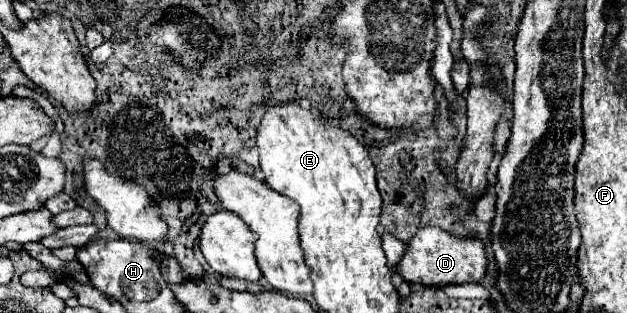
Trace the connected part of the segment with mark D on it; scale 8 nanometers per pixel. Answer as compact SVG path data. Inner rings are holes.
M420 228L416 236L408 242L408 248L396 266L396 272L408 284L420 286L442 286L442 284L464 284L464 282L480 282L486 272L484 244L480 240L460 240L444 232L442 228Z

